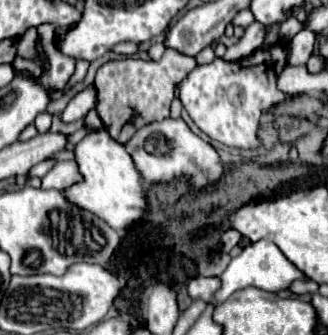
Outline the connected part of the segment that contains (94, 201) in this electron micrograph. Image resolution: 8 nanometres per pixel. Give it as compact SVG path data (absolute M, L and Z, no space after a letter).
M104 129L90 133L76 145L76 161L84 179L64 191L74 205L94 211L94 215L110 223L116 231L122 231L142 219L146 213L146 191L142 187L142 177L134 165L134 159L118 141L114 141Z

